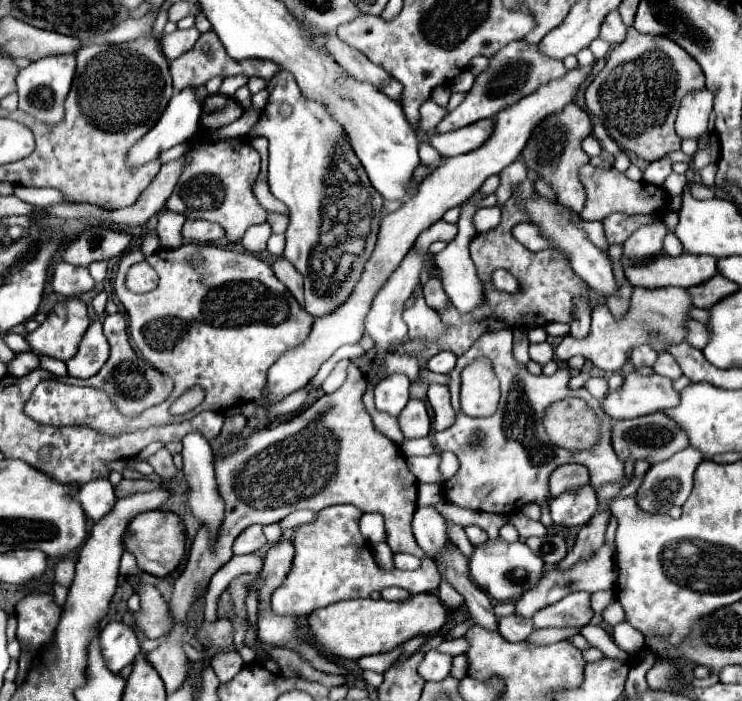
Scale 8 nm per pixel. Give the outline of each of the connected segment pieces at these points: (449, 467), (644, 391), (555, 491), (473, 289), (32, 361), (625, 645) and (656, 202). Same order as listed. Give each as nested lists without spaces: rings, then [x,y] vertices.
[[[441,453],[441,475],[443,475],[443,483],[447,483],[459,469],[459,461],[453,453]]]
[[[629,373],[625,377],[625,385],[619,391],[611,391],[603,401],[603,409],[613,417],[613,419],[633,419],[633,417],[641,417],[641,415],[649,415],[649,413],[657,413],[657,411],[665,411],[669,407],[675,407],[679,403],[679,391],[673,389],[673,381],[665,379],[663,375],[637,375],[637,373]]]
[[[561,465],[551,473],[549,495],[557,497],[561,491],[573,491],[573,487],[583,487],[589,483],[589,469],[585,465]]]
[[[475,193],[469,201],[465,201],[465,203],[461,205],[461,217],[459,217],[459,221],[457,221],[457,227],[459,227],[457,237],[455,237],[441,253],[435,255],[435,265],[437,265],[439,271],[441,271],[441,281],[443,281],[445,293],[449,295],[451,303],[453,303],[453,305],[457,307],[457,311],[461,311],[461,313],[473,311],[473,309],[475,309],[477,305],[481,305],[481,301],[483,301],[483,283],[481,283],[481,279],[477,277],[475,265],[473,265],[473,261],[471,261],[471,257],[469,257],[469,243],[471,243],[473,237],[477,235],[475,225],[473,225],[473,215],[475,215],[475,211],[477,211],[479,207],[477,207],[475,203],[479,203],[481,199],[483,199],[483,195],[481,195],[481,193]]]
[[[25,351],[25,353],[17,353],[15,359],[7,365],[7,371],[9,375],[15,375],[15,377],[23,377],[27,375],[29,371],[35,371],[37,369],[37,355],[31,353],[31,351]]]
[[[622,622],[617,624],[613,628],[613,639],[615,643],[627,651],[629,655],[635,655],[639,653],[639,649],[645,645],[645,637],[641,631],[637,631],[628,622]]]
[[[583,165],[579,171],[579,179],[585,187],[587,193],[587,201],[585,201],[585,209],[579,213],[581,219],[585,221],[603,221],[607,215],[611,213],[627,213],[627,215],[635,215],[635,213],[643,213],[643,215],[655,215],[661,209],[667,209],[669,205],[669,193],[657,185],[649,185],[649,183],[635,183],[631,179],[627,179],[623,173],[609,169],[609,171],[599,171],[593,165]]]

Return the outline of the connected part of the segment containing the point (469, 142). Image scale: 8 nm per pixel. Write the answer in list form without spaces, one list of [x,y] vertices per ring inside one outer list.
[[[481,119],[473,125],[461,127],[451,133],[435,133],[435,135],[429,135],[427,143],[433,145],[443,157],[469,153],[469,151],[481,147],[481,143],[485,143],[489,139],[489,135],[493,131],[493,121],[495,119]]]

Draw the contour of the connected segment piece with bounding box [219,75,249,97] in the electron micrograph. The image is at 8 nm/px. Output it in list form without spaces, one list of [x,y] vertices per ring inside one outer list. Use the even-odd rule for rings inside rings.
[[[235,75],[235,77],[227,77],[227,79],[223,79],[223,85],[221,85],[221,89],[219,89],[219,93],[221,95],[225,95],[225,97],[231,97],[239,87],[243,87],[243,85],[247,85],[247,81],[249,79],[245,79],[243,75]]]

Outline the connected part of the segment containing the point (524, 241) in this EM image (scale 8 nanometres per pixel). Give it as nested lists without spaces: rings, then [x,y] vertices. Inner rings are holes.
[[[519,223],[513,229],[513,237],[517,237],[517,241],[521,245],[525,245],[529,251],[543,251],[543,249],[551,249],[553,243],[549,243],[549,239],[545,239],[539,231],[537,225],[533,223]]]

